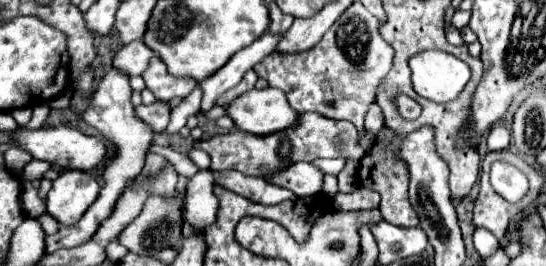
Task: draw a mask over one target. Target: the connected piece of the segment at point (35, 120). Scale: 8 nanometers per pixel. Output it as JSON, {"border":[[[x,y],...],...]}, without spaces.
{"border":[[[39,104],[39,106],[33,107],[32,118],[24,128],[28,130],[41,128],[47,119],[50,110],[48,104]]]}

